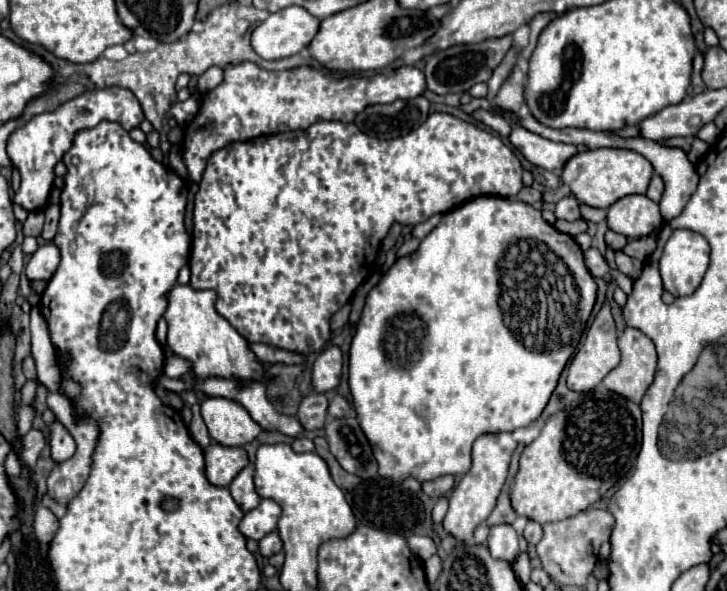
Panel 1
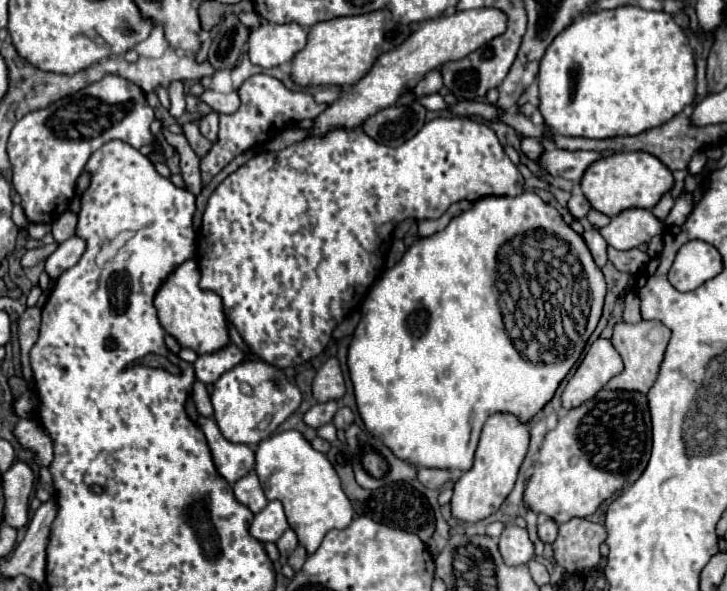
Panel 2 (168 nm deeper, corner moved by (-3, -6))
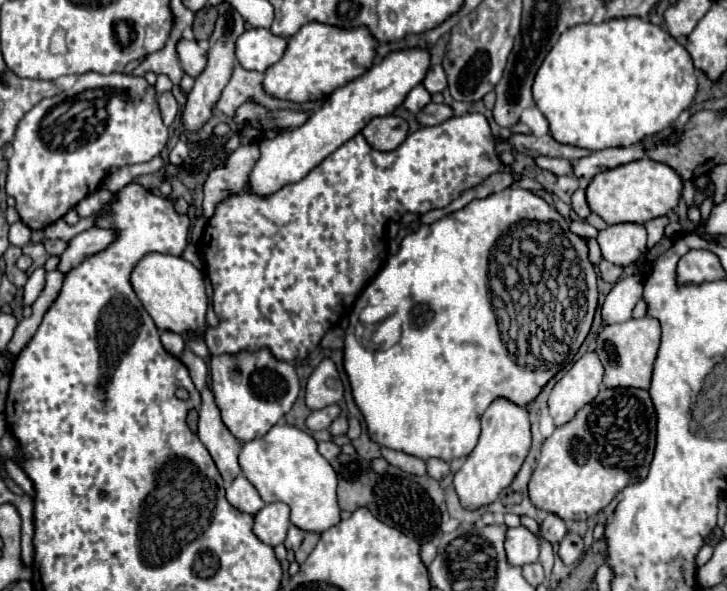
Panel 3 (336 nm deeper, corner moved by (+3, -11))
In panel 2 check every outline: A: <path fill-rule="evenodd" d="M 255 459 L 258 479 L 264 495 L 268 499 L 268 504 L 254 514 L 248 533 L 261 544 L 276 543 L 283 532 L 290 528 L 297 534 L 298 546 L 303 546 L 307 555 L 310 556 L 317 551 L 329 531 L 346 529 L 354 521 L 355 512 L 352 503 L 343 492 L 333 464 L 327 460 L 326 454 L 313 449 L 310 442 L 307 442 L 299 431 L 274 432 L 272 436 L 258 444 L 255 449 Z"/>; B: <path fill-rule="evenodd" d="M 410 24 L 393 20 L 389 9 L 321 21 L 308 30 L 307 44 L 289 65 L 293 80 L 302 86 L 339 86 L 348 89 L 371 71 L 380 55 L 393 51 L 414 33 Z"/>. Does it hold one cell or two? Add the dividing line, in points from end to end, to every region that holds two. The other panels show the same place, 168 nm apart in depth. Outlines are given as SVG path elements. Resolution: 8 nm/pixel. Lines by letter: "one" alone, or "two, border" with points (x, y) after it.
A: two, border (268, 500), (276, 499), (282, 505), (286, 523), (289, 527)
B: one

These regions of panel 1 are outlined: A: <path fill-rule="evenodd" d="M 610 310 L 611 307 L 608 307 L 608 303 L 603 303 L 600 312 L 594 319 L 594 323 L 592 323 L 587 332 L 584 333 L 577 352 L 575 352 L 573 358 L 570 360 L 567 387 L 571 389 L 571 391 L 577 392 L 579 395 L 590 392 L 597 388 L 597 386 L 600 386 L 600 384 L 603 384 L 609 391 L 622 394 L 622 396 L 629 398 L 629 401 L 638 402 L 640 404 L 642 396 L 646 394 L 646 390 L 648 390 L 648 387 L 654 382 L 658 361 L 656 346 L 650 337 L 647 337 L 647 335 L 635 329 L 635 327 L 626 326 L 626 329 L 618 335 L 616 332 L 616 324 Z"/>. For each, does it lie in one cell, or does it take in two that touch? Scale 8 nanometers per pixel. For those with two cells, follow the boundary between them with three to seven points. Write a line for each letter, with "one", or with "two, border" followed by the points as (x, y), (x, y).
A: two, border (619, 335), (616, 342), (620, 359), (602, 379), (603, 383)

